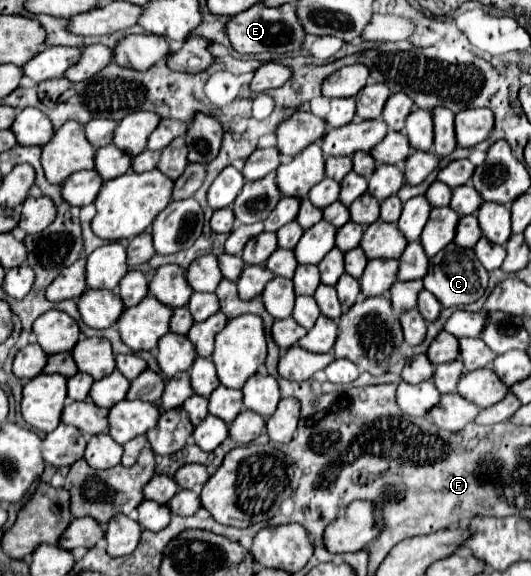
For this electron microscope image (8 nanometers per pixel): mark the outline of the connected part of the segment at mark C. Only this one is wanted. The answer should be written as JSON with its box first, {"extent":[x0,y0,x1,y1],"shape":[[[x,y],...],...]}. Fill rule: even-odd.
{"extent":[424,243,488,307],"shape":[[[456,243],[444,247],[436,257],[430,259],[430,271],[424,277],[424,287],[444,305],[444,307],[464,307],[478,301],[488,287],[488,271],[476,261],[472,249],[460,249]]]}

